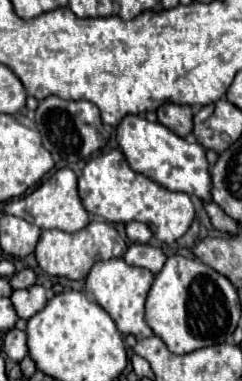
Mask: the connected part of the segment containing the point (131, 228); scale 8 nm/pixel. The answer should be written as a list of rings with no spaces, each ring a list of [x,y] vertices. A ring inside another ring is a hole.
[[[138,221],[126,223],[126,235],[132,243],[148,243],[152,239],[150,227],[144,225],[144,223],[138,223]]]

